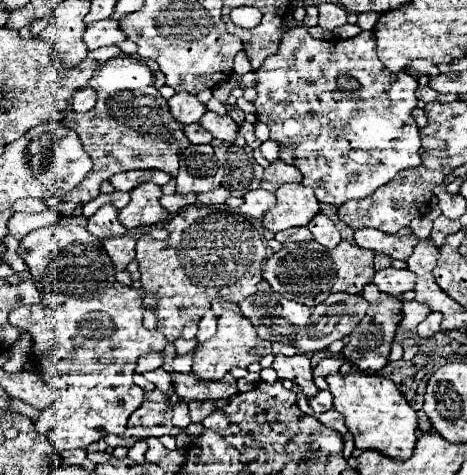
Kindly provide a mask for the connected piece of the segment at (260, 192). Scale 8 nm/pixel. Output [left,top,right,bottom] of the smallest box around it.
[240,189,276,219]

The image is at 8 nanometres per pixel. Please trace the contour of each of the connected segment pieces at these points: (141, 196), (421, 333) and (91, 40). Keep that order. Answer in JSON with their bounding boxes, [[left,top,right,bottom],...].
[[120,183,168,229],[416,313,442,339],[84,19,126,51]]

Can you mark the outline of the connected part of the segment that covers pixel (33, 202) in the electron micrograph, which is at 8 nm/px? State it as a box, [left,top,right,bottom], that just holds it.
[12,199,48,213]

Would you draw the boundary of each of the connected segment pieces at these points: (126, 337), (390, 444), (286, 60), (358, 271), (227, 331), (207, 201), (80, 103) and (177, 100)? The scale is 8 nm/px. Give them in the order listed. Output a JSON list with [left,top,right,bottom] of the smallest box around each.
[[10,217,166,451],[326,369,418,459],[254,25,420,207],[262,241,374,307],[192,313,270,381],[198,187,230,205],[72,87,96,113],[168,93,206,125]]

